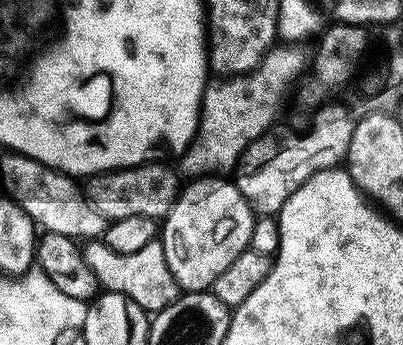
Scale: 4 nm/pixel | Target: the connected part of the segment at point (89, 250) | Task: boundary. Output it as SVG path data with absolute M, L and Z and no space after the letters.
M93 238L84 245L83 251L87 266L95 270L98 285L104 291L123 294L139 305L146 314L161 312L179 297L179 289L171 274L171 266L167 266L160 239L147 242L147 246L143 246L143 250L135 250L135 254L115 254L115 250L111 250L111 246L107 246L104 239Z

